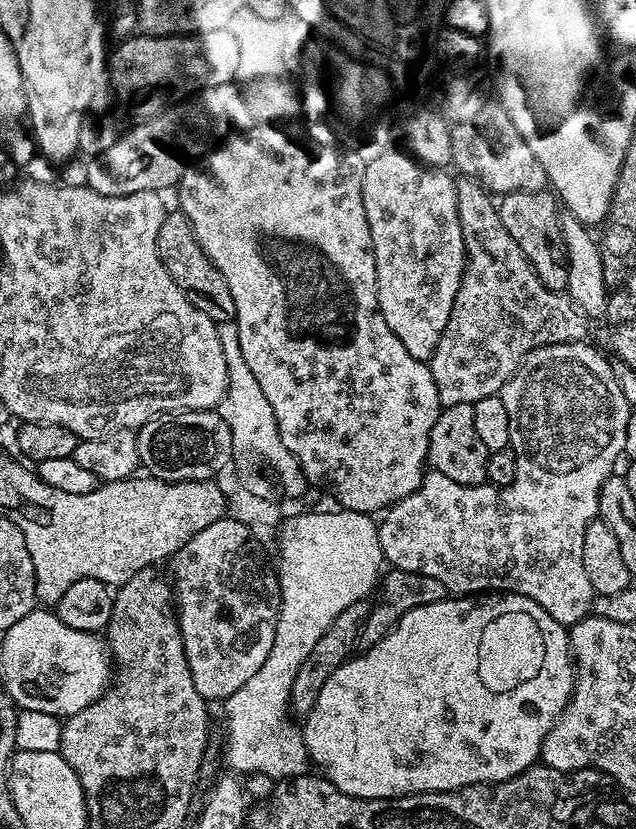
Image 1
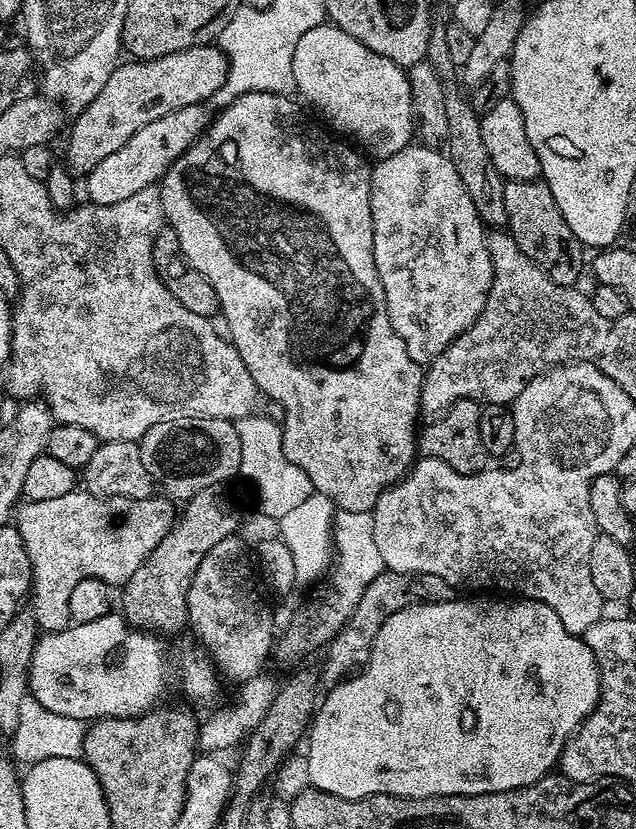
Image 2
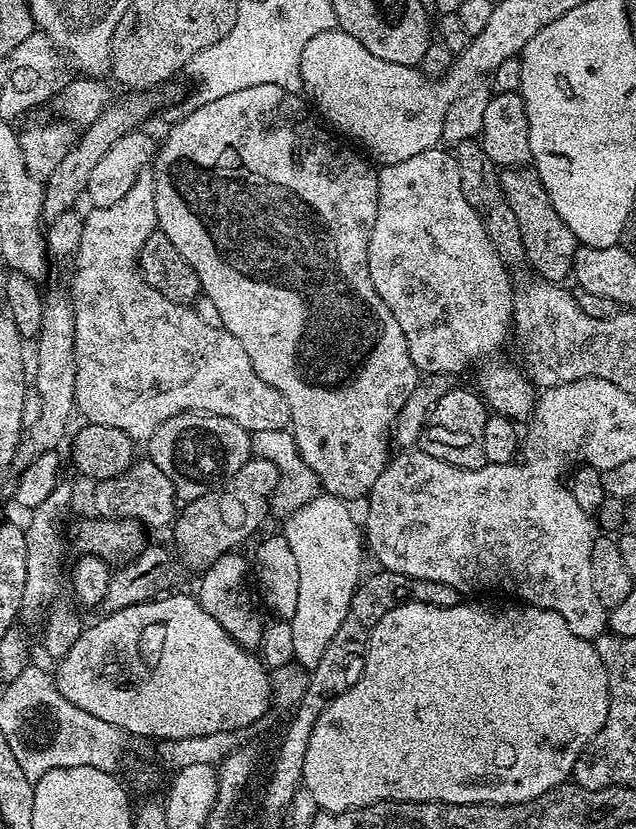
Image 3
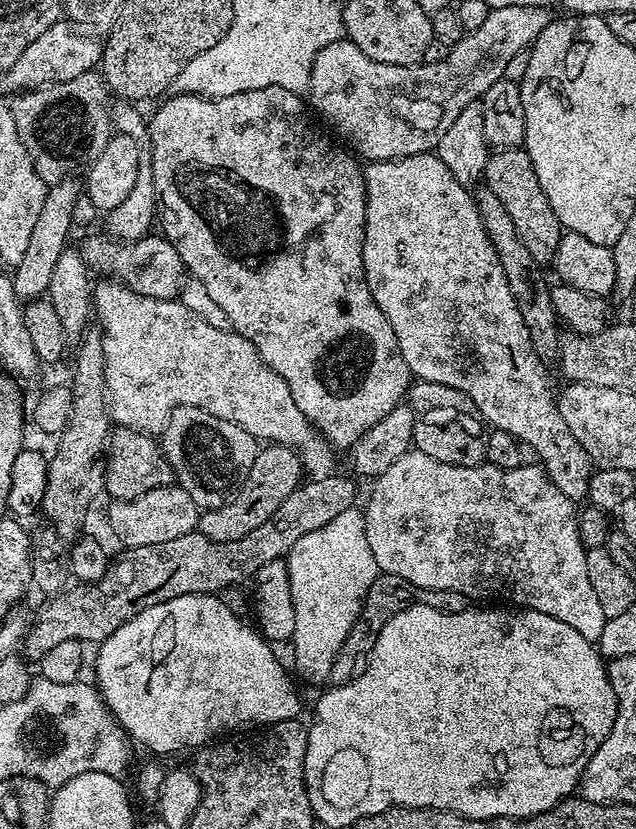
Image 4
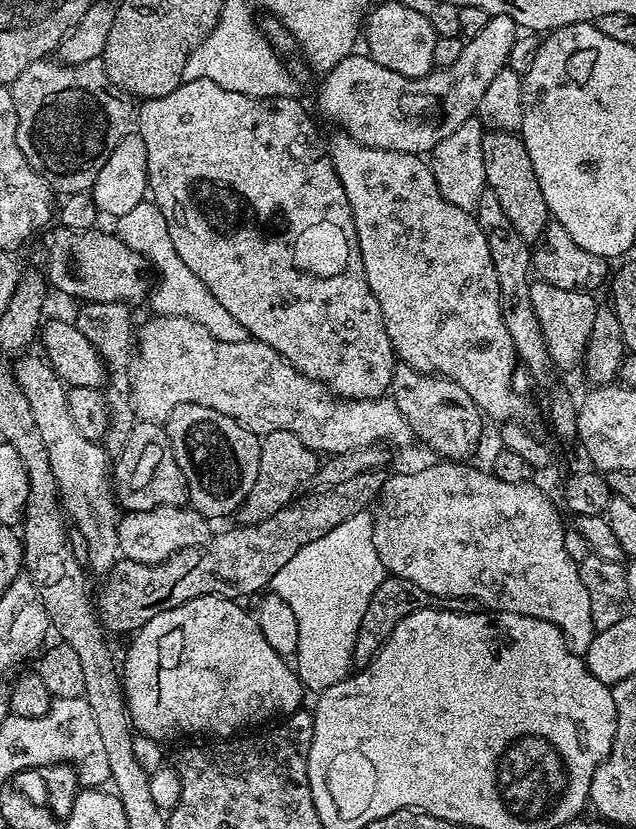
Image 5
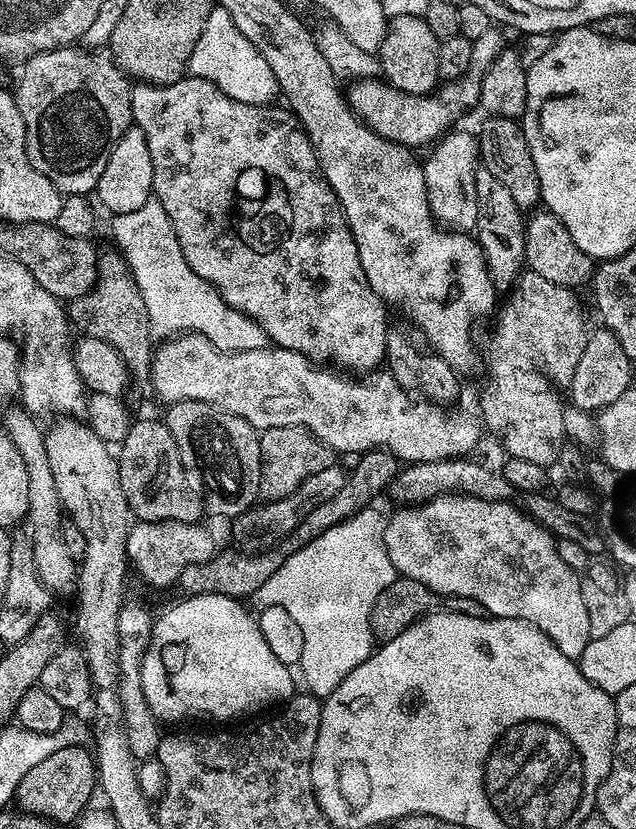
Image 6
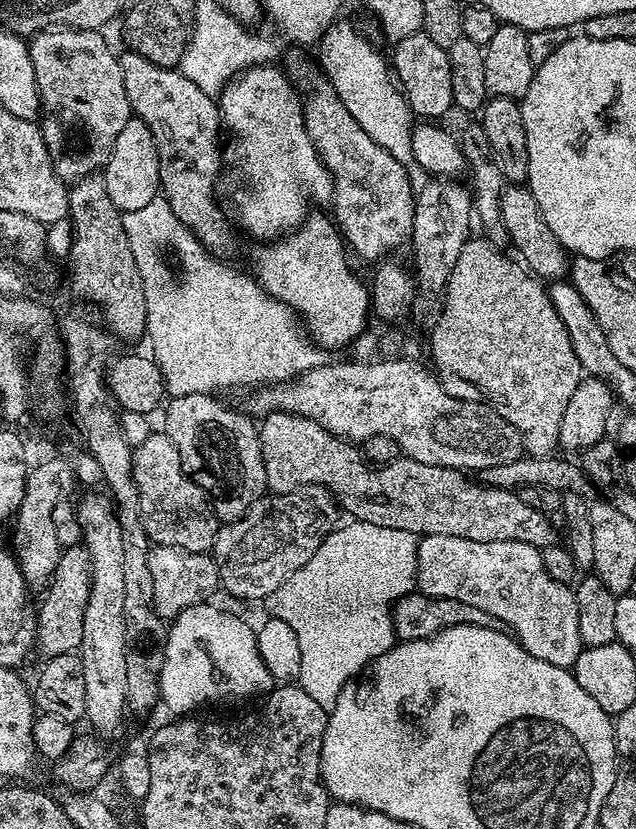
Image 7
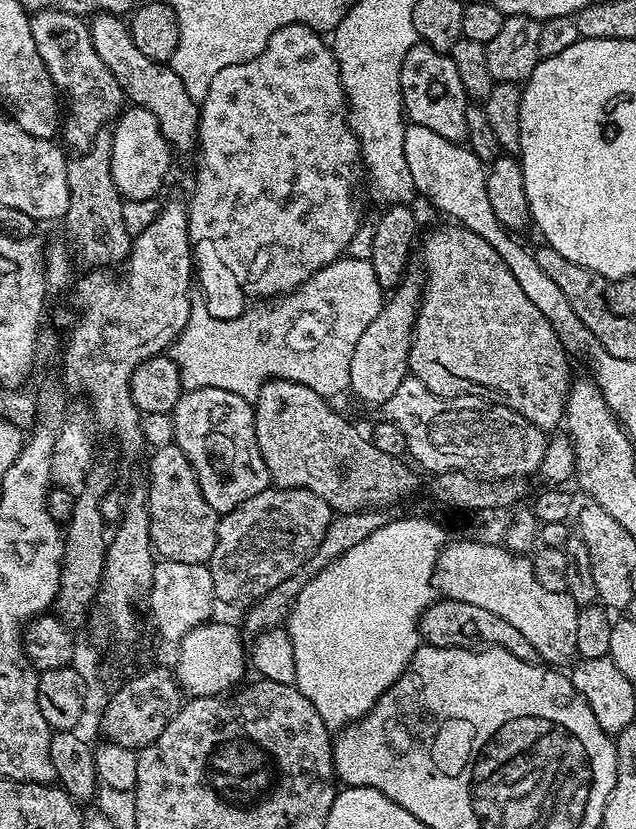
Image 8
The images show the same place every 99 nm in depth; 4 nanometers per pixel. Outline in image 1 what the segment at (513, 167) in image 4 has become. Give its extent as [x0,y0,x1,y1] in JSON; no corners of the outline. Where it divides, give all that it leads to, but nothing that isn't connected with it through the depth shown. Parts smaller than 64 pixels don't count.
[498,190,568,292]

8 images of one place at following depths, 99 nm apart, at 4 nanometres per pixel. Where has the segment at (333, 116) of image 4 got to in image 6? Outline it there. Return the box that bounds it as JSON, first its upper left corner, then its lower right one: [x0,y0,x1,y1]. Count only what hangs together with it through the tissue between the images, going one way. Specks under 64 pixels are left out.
[346,27,506,145]

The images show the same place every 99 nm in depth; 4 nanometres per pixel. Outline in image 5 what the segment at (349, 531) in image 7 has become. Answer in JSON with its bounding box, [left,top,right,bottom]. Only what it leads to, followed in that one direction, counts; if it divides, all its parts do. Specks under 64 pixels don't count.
[271,511,386,693]

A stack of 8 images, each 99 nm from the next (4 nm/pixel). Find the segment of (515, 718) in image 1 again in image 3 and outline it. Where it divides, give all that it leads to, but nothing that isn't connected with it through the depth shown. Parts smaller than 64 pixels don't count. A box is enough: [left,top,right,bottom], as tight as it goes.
[302,600,610,812]

